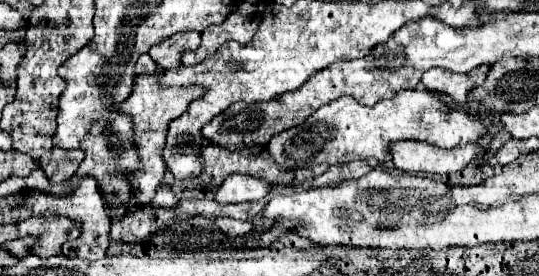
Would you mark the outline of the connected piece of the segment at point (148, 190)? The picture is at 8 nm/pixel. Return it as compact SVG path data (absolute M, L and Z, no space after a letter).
M156 66L154 74L136 76L132 94L122 104L116 106L120 112L126 112L126 114L130 114L134 118L136 146L138 146L138 154L140 154L140 160L142 160L144 168L134 172L134 174L128 174L128 176L130 176L132 186L138 190L138 200L134 200L138 204L150 202L154 198L154 192L156 192L158 184L162 182L162 176L164 176L164 170L166 170L166 164L162 162L162 146L166 144L166 130L168 130L170 122L174 118L182 116L188 110L190 102L200 98L206 92L206 88L202 88L202 86L178 86L178 88L162 86L160 84L162 72L164 70L160 66Z

